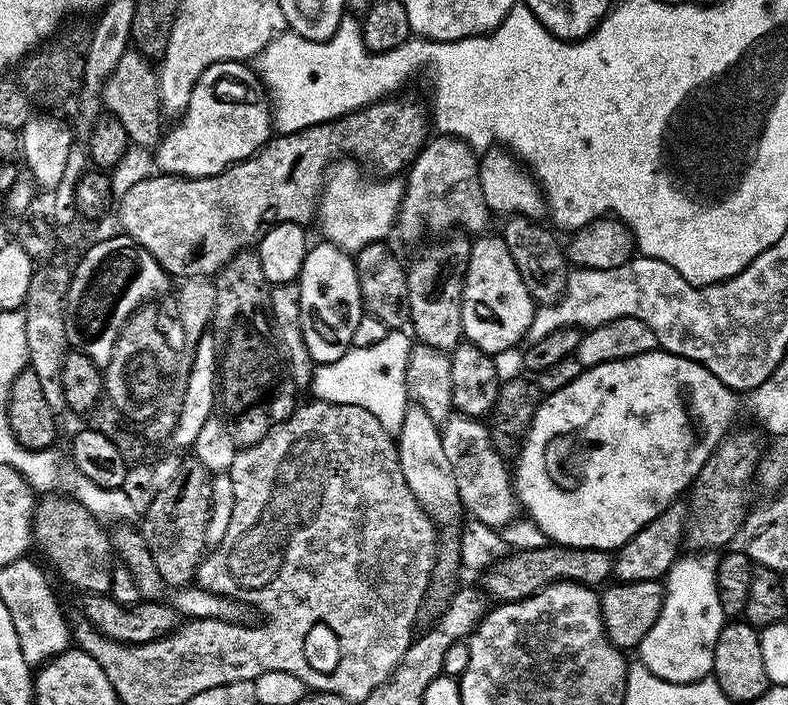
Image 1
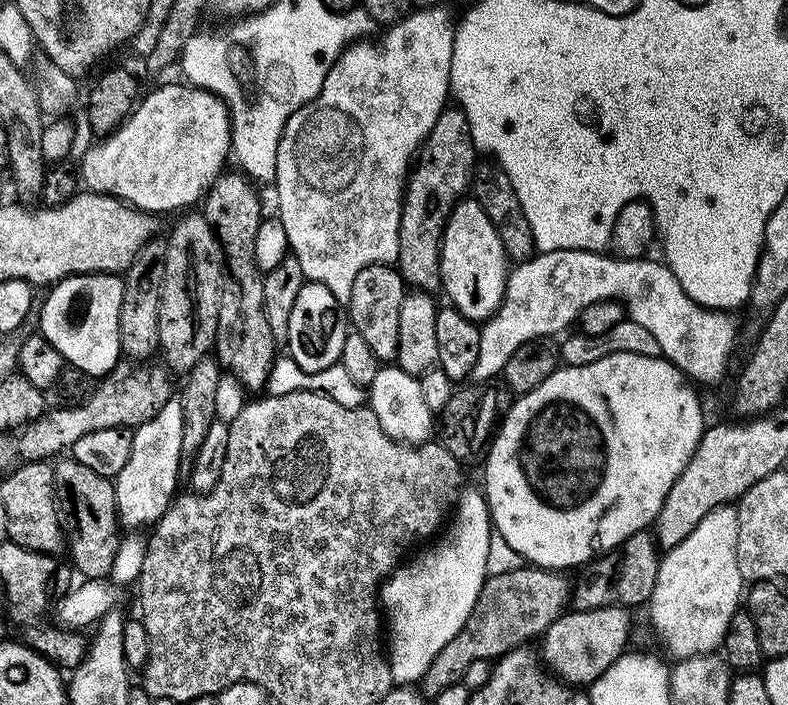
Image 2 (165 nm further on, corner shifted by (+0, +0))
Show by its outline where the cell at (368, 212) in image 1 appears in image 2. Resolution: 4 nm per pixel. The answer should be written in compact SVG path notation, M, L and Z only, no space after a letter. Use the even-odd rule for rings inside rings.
M438 6L415 9L400 21L387 29L388 32L381 42L380 48L371 44L371 39L364 38L353 42L341 51L336 64L329 70L321 92L310 103L302 106L286 123L284 133L278 144L278 158L276 159L276 200L280 203L279 220L286 230L286 238L291 255L300 263L305 277L314 283L326 286L340 302L347 301L350 286L354 286L354 278L358 278L358 270L371 264L395 265L400 259L400 215L404 212L404 190L410 175L410 165L420 151L420 145L430 134L434 122L438 120L450 100L452 86L452 55L454 54L454 40L456 38L456 24L450 22L446 9Z

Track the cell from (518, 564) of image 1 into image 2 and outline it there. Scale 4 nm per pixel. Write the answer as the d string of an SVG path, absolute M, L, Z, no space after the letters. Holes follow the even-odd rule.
M651 531L635 532L626 542L610 549L583 565L581 574L570 588L570 604L575 611L585 612L595 608L635 609L635 604L647 605L654 594L654 582L662 559L661 549Z

